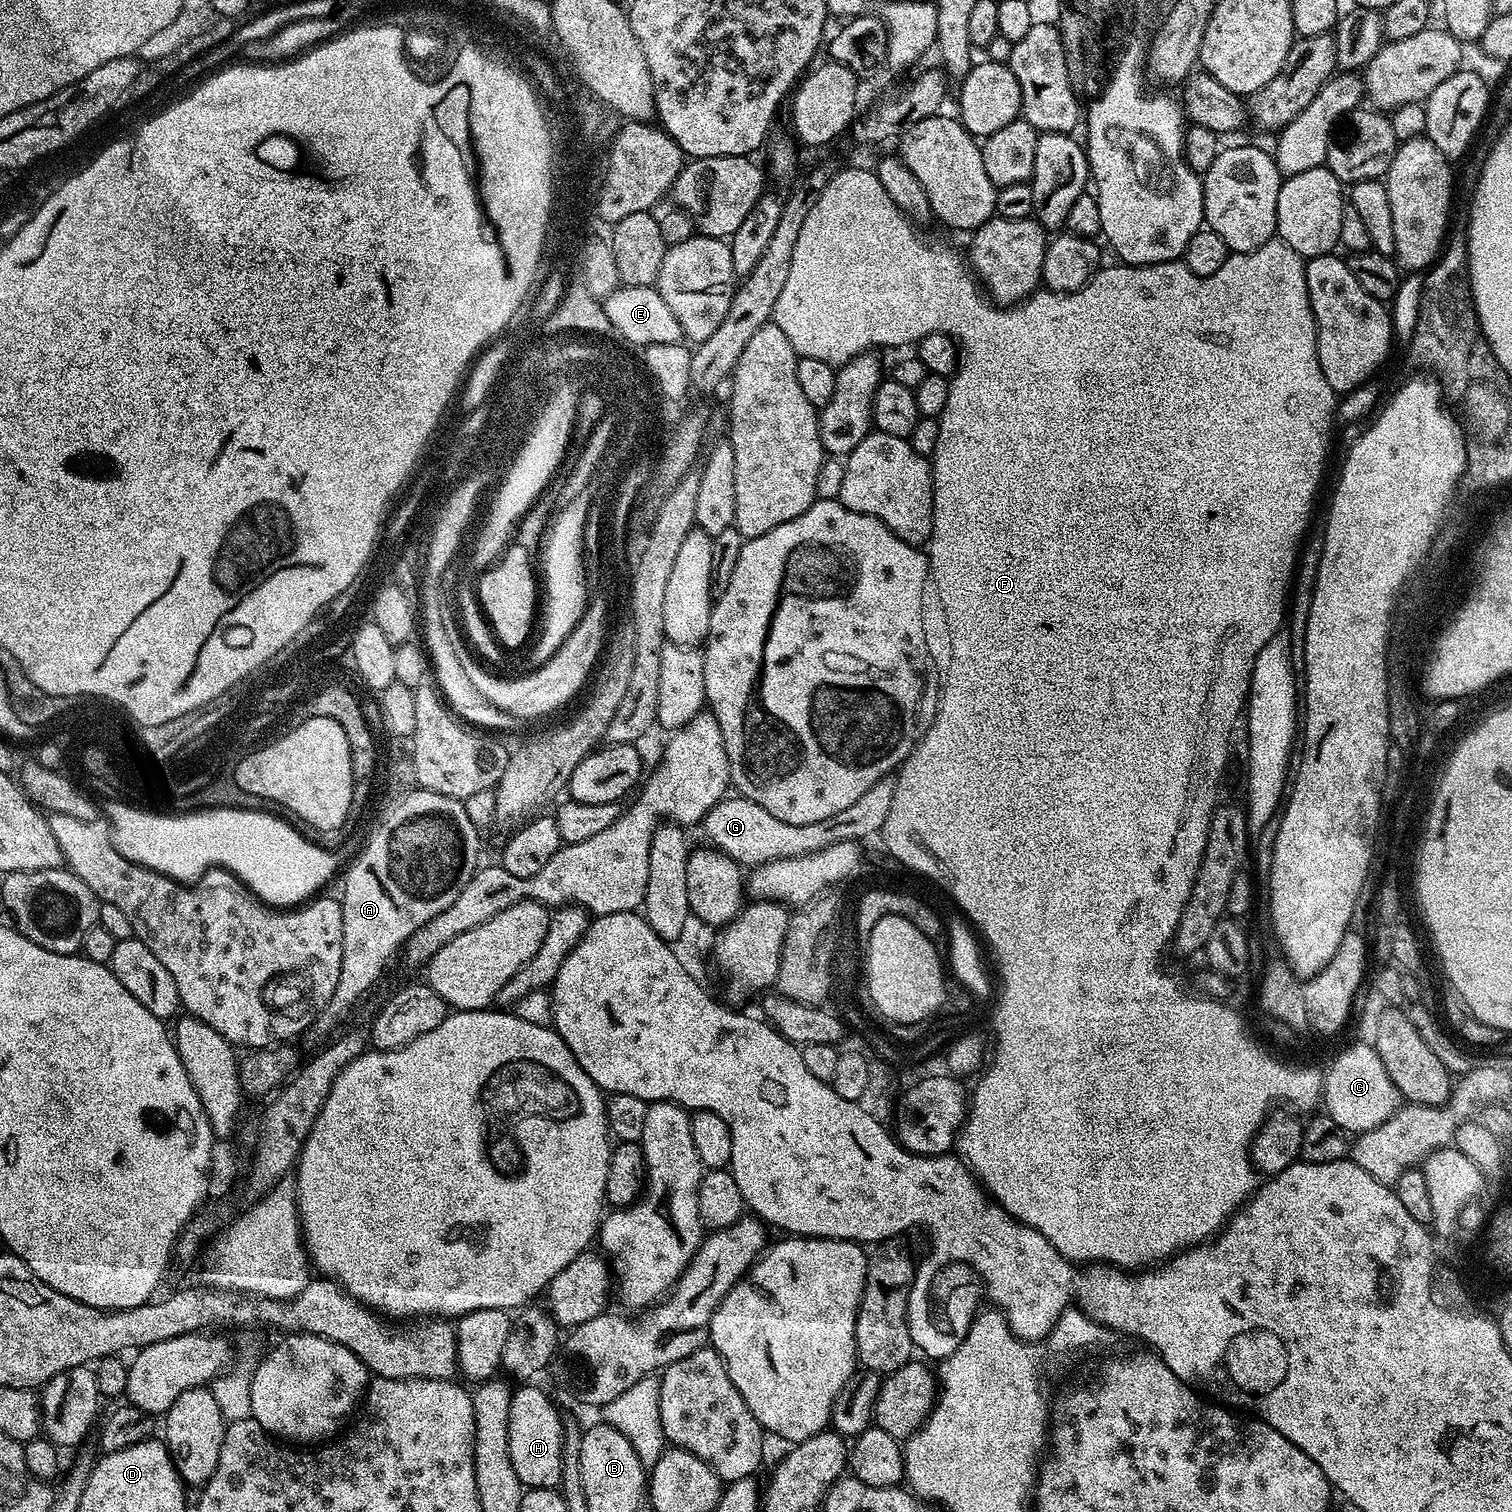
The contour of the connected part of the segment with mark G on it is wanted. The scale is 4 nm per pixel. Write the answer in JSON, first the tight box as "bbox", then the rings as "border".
{"bbox":[702,775,895,866],"border":[[[893,775],[884,776],[874,786],[870,786],[853,805],[836,814],[834,818],[822,818],[822,822],[810,822],[806,826],[790,826],[790,822],[774,818],[770,810],[762,810],[762,806],[758,806],[753,800],[746,800],[736,794],[721,800],[704,815],[702,829],[704,828],[704,836],[708,839],[705,841],[716,851],[725,852],[741,866],[759,866],[775,860],[809,856],[818,850],[826,850],[826,846],[834,846],[837,842],[858,842],[875,833],[877,835],[883,829],[894,800],[895,785]]]}

